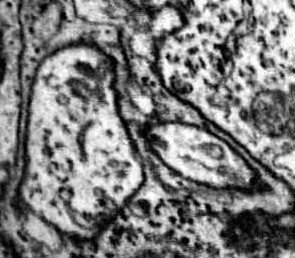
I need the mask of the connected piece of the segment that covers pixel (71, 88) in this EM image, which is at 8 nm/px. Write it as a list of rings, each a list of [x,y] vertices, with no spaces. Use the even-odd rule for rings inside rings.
[[[71,43],[67,47],[57,49],[55,53],[47,55],[35,75],[31,103],[29,103],[29,125],[27,125],[27,167],[25,167],[25,181],[19,189],[19,199],[39,217],[49,221],[59,229],[63,235],[93,239],[101,217],[107,215],[107,201],[113,203],[111,215],[115,215],[125,201],[143,185],[143,165],[135,151],[135,145],[129,137],[127,125],[119,115],[119,95],[113,87],[115,75],[113,73],[99,73],[101,65],[101,51],[93,43]],[[71,189],[71,199],[63,201],[59,191]],[[73,213],[85,215],[97,227],[81,227],[75,223]]]

